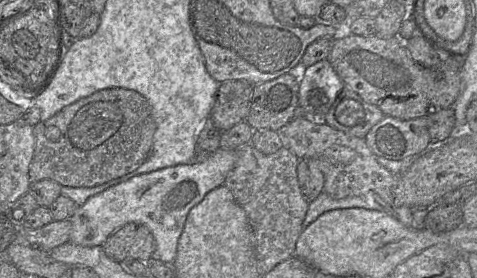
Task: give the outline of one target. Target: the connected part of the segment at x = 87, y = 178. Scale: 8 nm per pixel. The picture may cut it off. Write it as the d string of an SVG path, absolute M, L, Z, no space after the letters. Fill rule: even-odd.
M100 90L66 106L53 117L34 126L35 149L29 168L31 183L50 179L61 186L84 188L107 183L135 171L149 156L156 131L152 108L147 99L134 90Z

